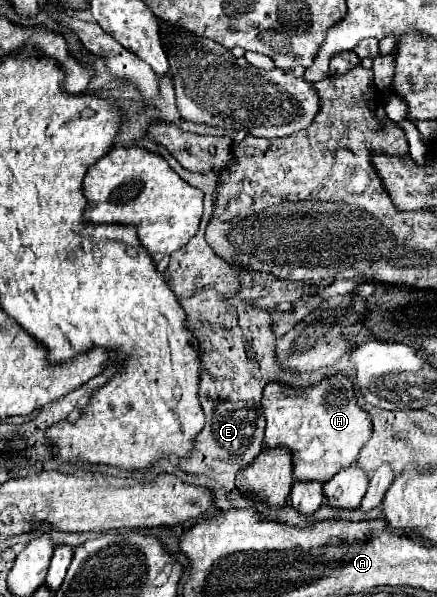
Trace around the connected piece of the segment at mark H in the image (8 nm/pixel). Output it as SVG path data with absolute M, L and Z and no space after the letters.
M344 373L324 377L320 383L302 391L280 381L270 381L264 387L262 409L266 417L264 445L284 445L292 451L294 479L330 481L336 471L358 459L360 449L372 435L370 413L358 405L354 385Z

